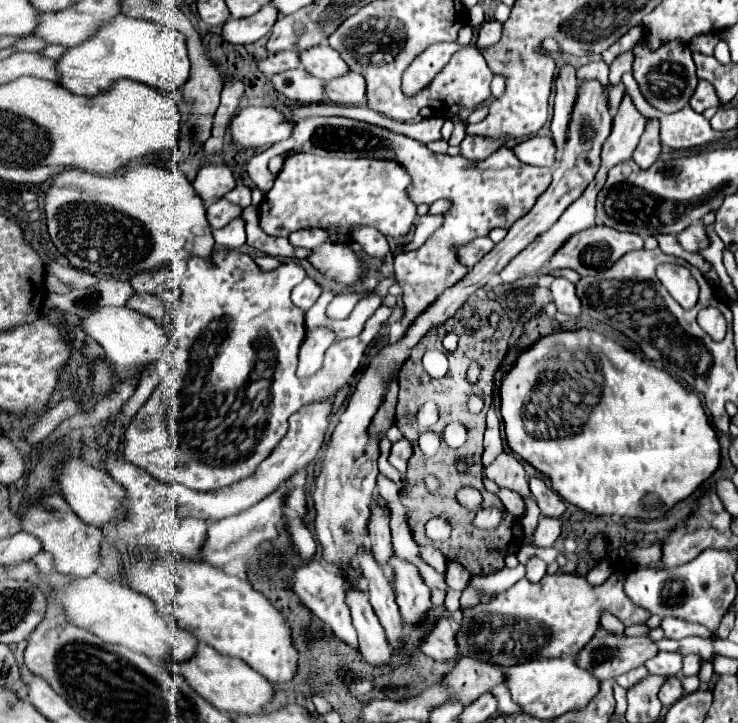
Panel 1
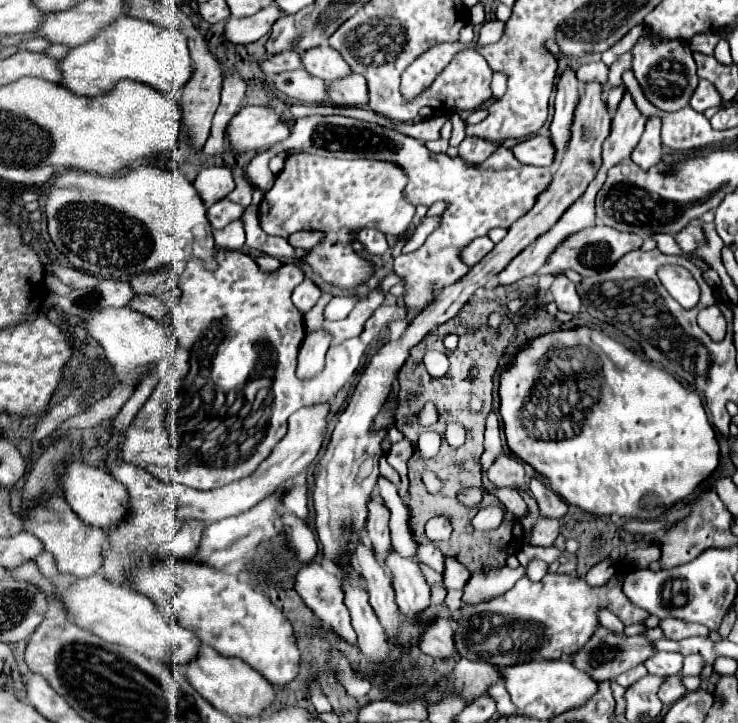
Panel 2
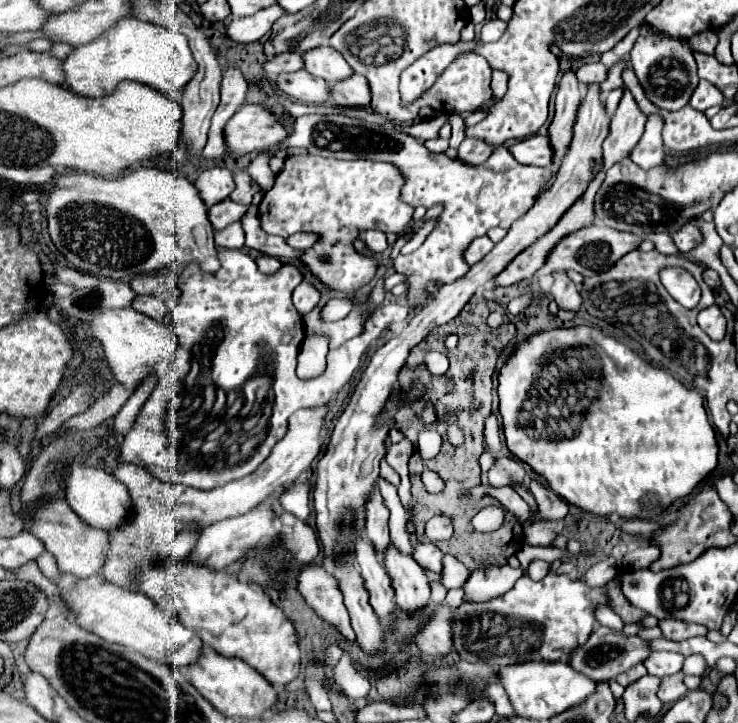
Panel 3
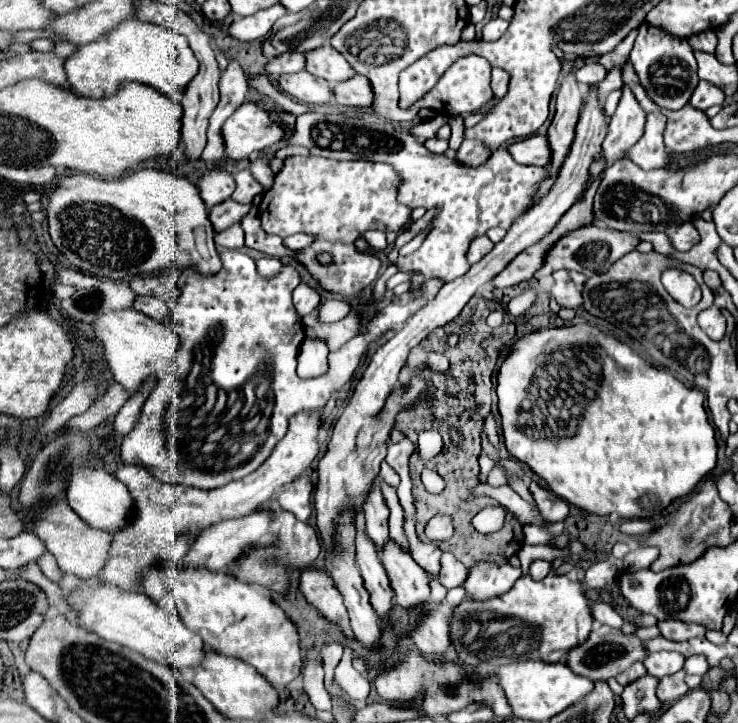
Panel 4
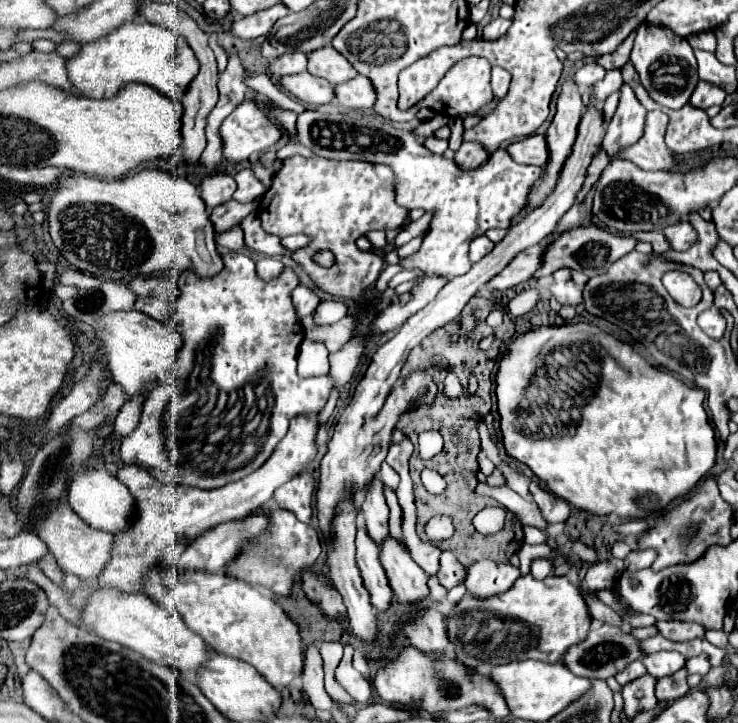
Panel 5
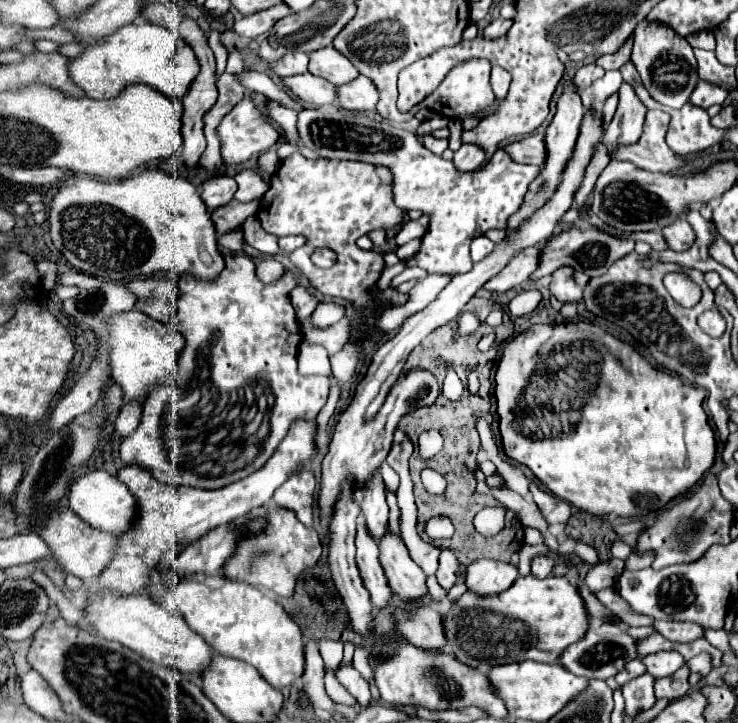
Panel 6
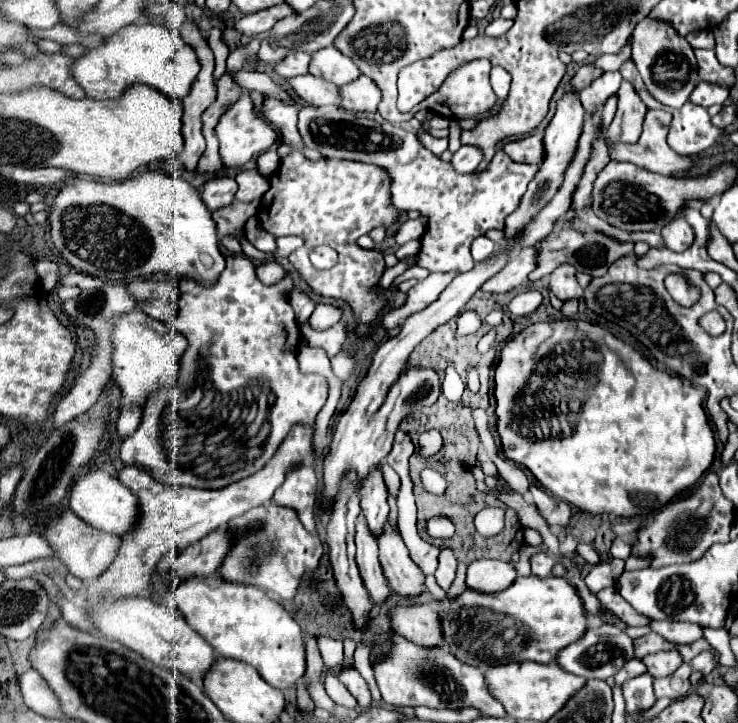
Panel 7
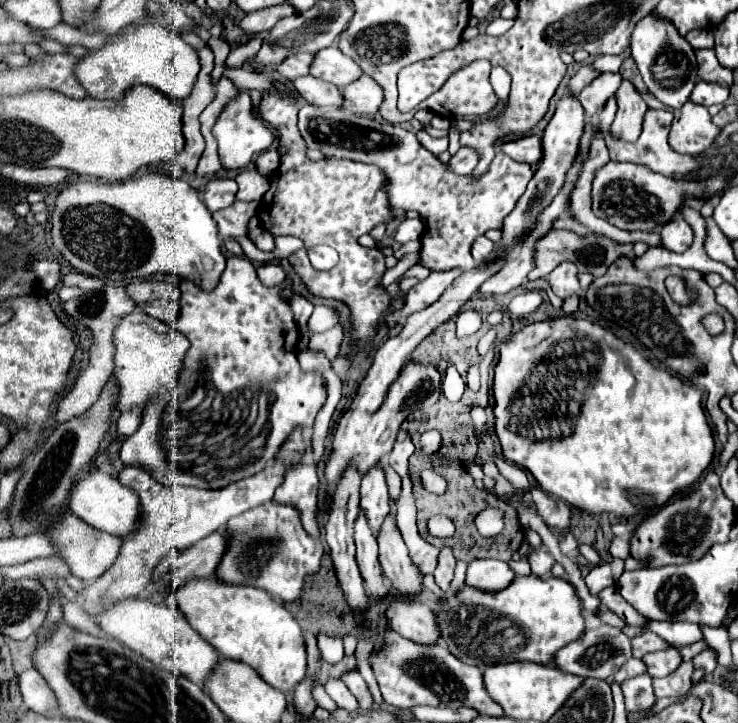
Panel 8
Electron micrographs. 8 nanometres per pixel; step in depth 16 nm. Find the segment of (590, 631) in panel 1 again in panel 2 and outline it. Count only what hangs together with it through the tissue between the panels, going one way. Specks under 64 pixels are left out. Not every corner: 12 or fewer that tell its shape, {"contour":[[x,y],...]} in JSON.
{"contour":[[524,576],[460,606],[460,658],[492,666],[560,660],[588,642],[602,606],[648,612],[622,580]]}

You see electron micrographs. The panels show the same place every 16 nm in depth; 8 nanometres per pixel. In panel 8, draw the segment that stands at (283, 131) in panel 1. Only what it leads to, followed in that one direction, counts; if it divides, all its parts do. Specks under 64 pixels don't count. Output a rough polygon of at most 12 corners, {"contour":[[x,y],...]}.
{"contour":[[236,94],[212,134],[224,170],[240,170],[270,148],[274,132]]}

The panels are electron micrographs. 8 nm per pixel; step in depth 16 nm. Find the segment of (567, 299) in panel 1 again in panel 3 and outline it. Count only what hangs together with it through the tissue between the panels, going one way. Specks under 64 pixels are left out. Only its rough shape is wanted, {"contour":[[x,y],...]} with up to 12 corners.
{"contour":[[556,272],[550,294],[564,310],[582,306],[576,284]]}

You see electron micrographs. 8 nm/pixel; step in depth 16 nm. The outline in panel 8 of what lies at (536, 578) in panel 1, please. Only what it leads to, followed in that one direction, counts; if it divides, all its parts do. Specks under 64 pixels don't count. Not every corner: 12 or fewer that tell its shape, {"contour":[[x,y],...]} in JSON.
{"contour":[[544,548],[530,556],[530,568],[536,576],[548,576],[556,562]]}

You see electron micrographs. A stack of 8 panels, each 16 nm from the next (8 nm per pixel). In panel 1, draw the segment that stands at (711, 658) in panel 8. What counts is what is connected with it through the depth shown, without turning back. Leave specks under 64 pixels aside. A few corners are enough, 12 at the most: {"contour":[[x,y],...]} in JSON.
{"contour":[[696,654],[684,656],[684,676],[696,676],[702,668],[702,658]]}

